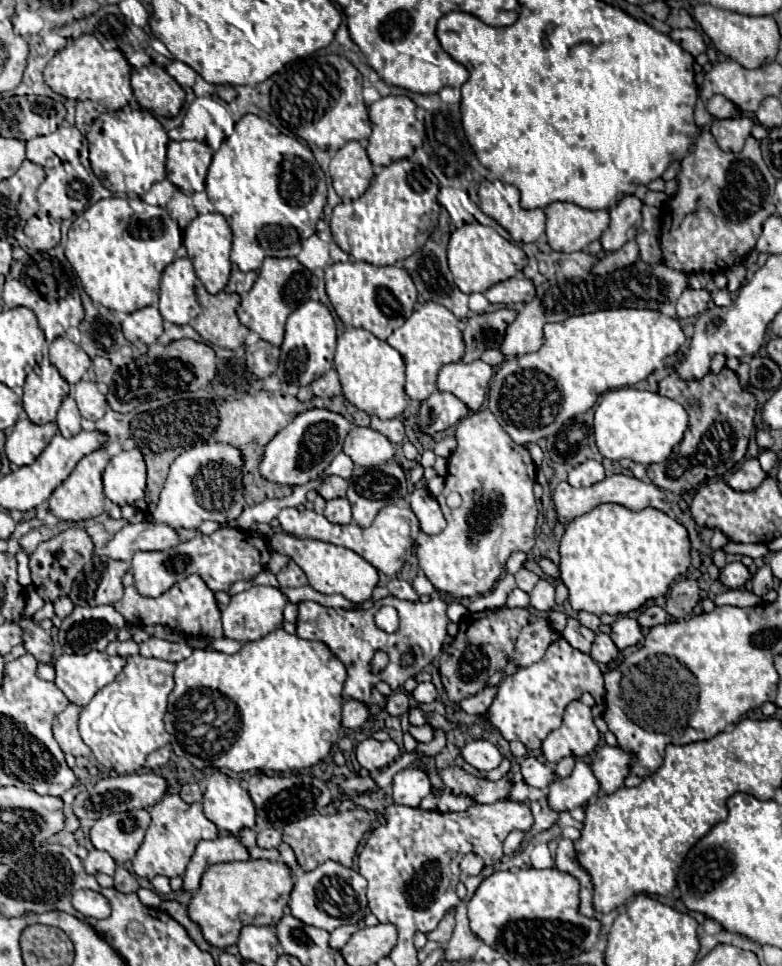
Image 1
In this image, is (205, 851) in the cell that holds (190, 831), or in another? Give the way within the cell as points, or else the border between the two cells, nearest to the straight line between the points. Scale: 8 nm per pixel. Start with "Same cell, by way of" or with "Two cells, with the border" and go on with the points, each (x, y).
Two cells, with the border (183, 877), (186, 868), (190, 863), (191, 857), (194, 855), (196, 846), (202, 840), (215, 840), (216, 838), (219, 838), (222, 834)

